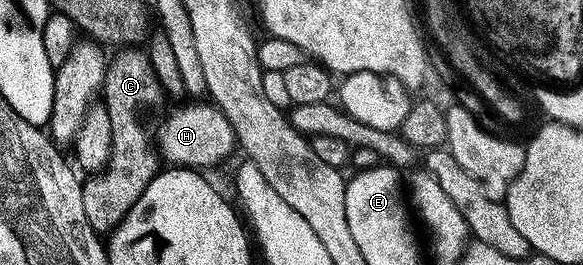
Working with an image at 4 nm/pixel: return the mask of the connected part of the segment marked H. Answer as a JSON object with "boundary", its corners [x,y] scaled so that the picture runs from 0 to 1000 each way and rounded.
{"boundary":[[[334,377],[297,411],[290,438],[278,460],[271,498],[266,498],[266,543],[274,592],[293,626],[326,630],[336,642],[355,642],[358,626],[379,615],[396,574],[405,562],[407,532],[398,468],[386,445],[381,419],[358,385]]]}

